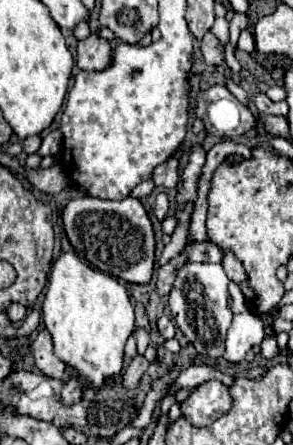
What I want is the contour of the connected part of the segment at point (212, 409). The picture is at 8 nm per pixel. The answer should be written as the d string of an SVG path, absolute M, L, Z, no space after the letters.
M208 380L198 390L182 402L182 414L194 426L208 426L216 418L228 414L232 408L232 396L228 386L218 380Z

